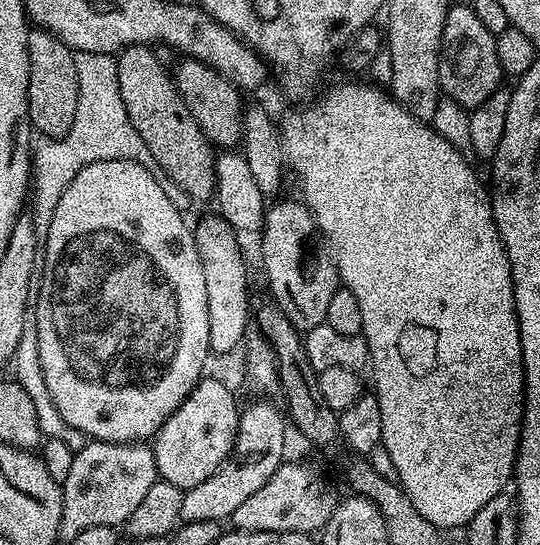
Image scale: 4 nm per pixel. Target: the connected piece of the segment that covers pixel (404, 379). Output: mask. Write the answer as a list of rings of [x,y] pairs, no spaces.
[[[340,83],[337,87],[332,87],[324,96],[321,94],[313,107],[304,107],[308,105],[300,105],[297,111],[292,111],[279,124],[280,140],[283,143],[283,158],[286,160],[287,166],[296,174],[296,179],[300,182],[300,191],[302,202],[308,208],[309,213],[314,217],[316,228],[320,230],[320,234],[328,248],[332,252],[332,259],[336,262],[336,272],[340,274],[341,284],[352,294],[352,299],[356,302],[356,307],[360,310],[360,327],[359,330],[364,336],[364,340],[368,343],[368,358],[370,360],[370,372],[372,371],[372,383],[374,394],[378,401],[378,406],[382,413],[382,431],[380,442],[382,449],[386,453],[390,453],[390,461],[394,461],[394,469],[396,470],[396,479],[400,484],[400,488],[410,497],[410,501],[414,505],[414,509],[418,509],[418,513],[422,517],[426,517],[426,521],[430,521],[434,526],[441,529],[449,529],[448,527],[467,528],[468,523],[474,517],[474,513],[478,513],[478,509],[482,509],[482,505],[486,505],[486,501],[493,499],[495,495],[501,494],[505,490],[504,486],[509,486],[510,480],[514,475],[516,466],[516,454],[518,453],[518,445],[520,444],[520,430],[522,429],[522,421],[524,420],[524,362],[522,361],[522,337],[520,336],[520,322],[516,316],[516,302],[514,301],[514,289],[512,288],[512,270],[510,269],[510,261],[508,254],[504,248],[502,237],[496,228],[494,221],[494,213],[492,212],[492,200],[490,191],[487,186],[480,184],[480,179],[476,176],[476,171],[470,164],[464,160],[465,152],[461,148],[450,145],[450,141],[446,141],[446,137],[442,137],[435,129],[425,120],[419,119],[417,115],[409,113],[399,101],[393,99],[387,90],[379,91],[376,87],[367,87],[364,83]]]

